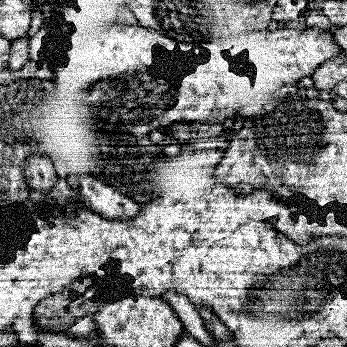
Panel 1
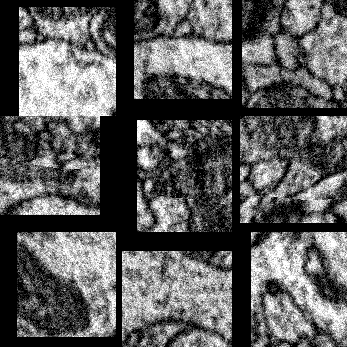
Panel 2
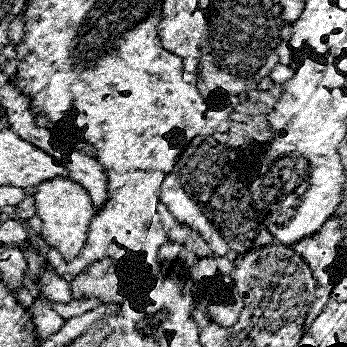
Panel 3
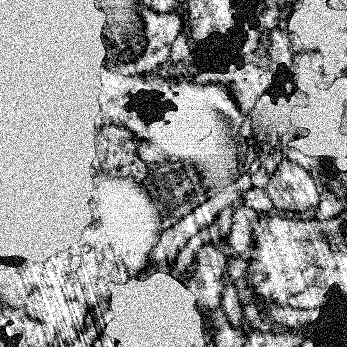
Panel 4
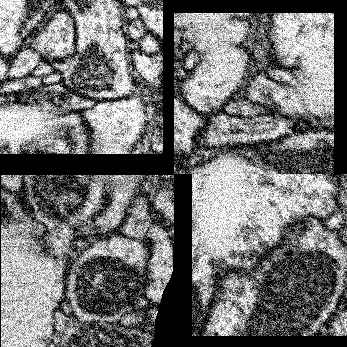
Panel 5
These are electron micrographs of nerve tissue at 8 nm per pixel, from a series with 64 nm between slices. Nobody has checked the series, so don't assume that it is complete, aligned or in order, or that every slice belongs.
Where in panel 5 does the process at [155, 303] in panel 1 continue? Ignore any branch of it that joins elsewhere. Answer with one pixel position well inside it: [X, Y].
[216, 78]

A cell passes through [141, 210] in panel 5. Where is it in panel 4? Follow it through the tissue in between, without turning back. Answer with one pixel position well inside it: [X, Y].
[180, 50]

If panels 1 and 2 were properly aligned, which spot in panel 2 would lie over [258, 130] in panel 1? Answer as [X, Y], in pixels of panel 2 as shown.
[32, 150]

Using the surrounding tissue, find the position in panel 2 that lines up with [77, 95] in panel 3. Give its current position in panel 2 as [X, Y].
[97, 315]

